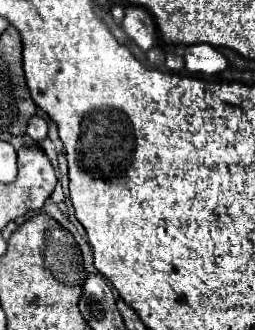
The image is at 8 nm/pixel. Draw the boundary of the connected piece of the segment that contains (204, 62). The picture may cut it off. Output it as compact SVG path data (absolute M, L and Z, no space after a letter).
M198 43L198 45L188 45L184 49L184 67L190 73L216 75L228 67L228 61L212 45Z

